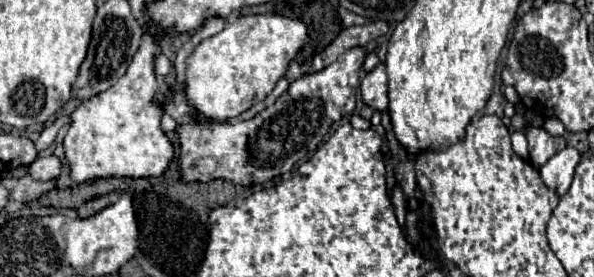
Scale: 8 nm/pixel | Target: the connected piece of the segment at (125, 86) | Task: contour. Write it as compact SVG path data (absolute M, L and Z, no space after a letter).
M148 27L126 75L108 91L82 101L80 107L74 109L72 125L64 139L66 159L74 181L84 183L102 177L160 177L166 171L174 149L160 127L164 109L154 101L154 37L152 27Z

